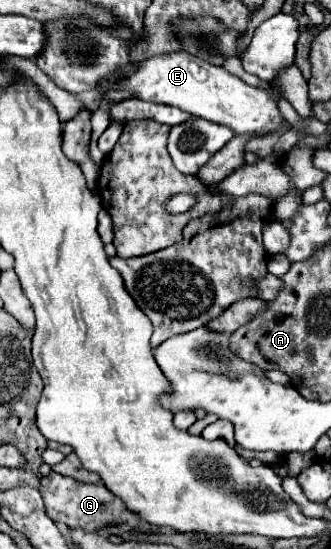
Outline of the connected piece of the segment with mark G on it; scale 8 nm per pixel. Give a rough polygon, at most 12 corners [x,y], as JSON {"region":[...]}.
{"region":[[59,473],[41,479],[45,513],[71,529],[141,519],[107,487]]}

